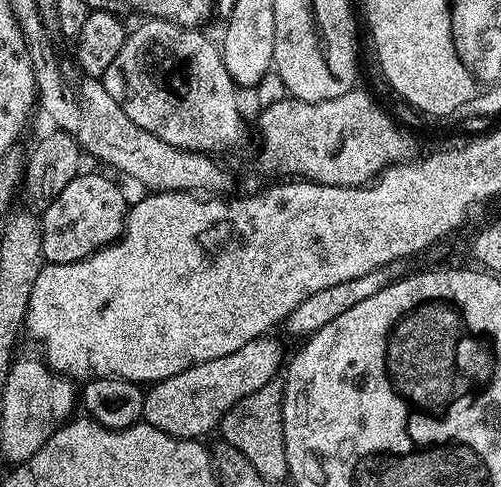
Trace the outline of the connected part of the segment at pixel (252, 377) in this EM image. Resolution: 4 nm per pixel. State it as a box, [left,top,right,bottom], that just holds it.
[141,337,282,440]

